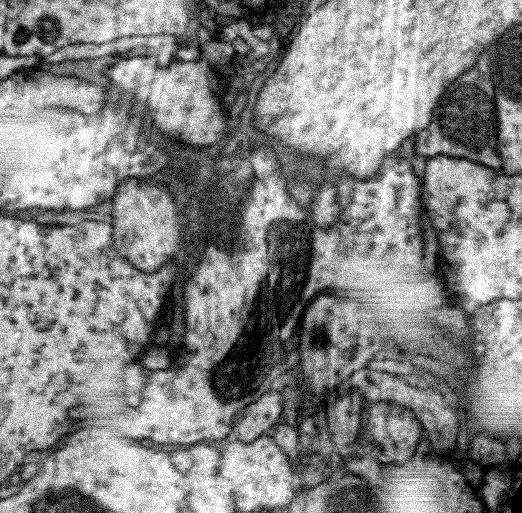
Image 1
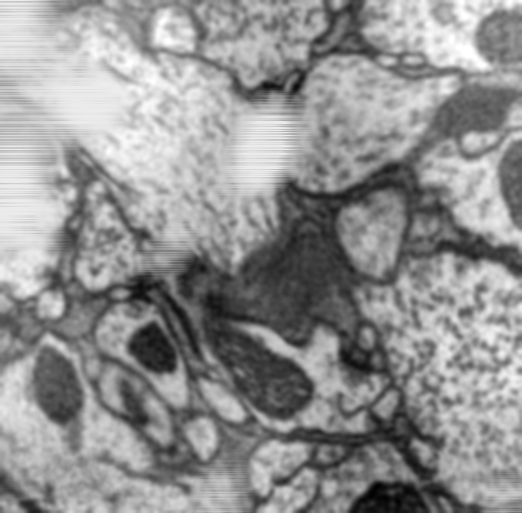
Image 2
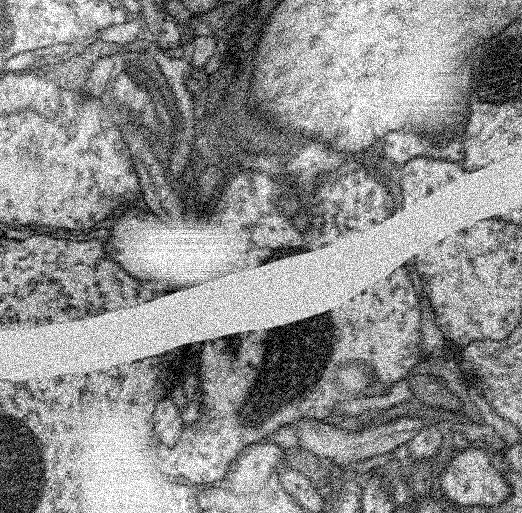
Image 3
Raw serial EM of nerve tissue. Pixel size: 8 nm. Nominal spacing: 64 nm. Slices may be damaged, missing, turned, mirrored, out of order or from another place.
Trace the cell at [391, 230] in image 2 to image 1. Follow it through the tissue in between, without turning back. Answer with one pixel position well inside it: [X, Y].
[147, 227]

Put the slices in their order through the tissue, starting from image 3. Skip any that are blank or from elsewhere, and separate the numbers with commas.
3, 1, 2

